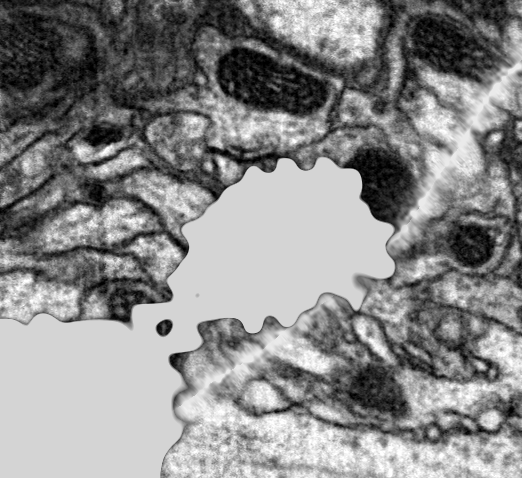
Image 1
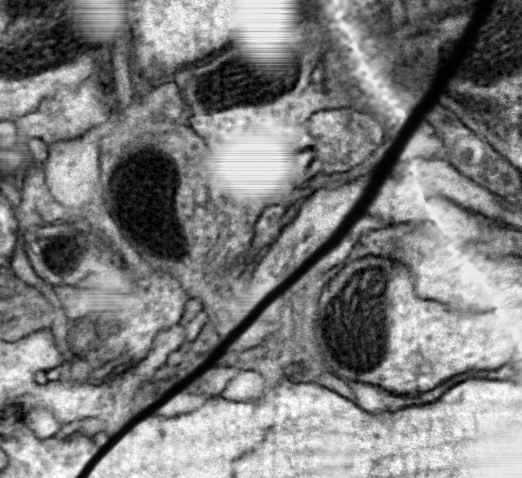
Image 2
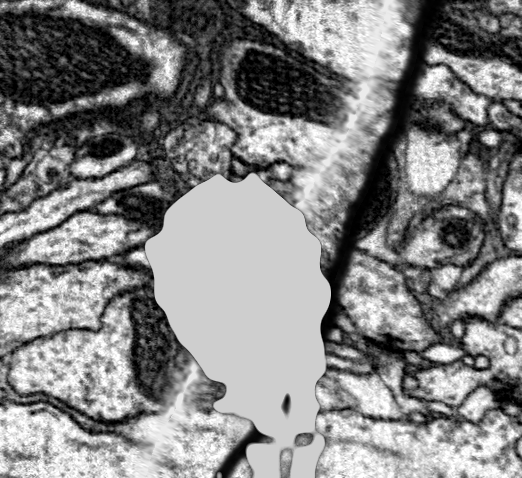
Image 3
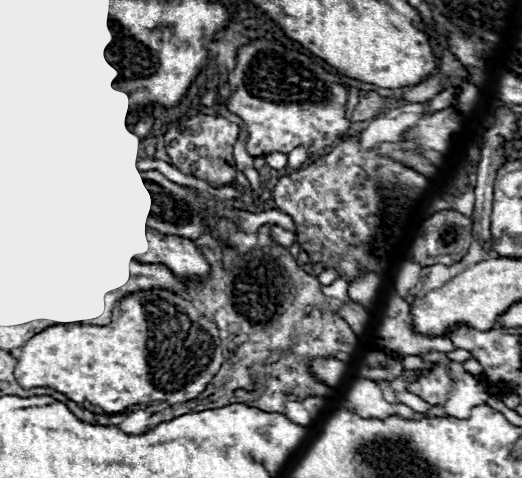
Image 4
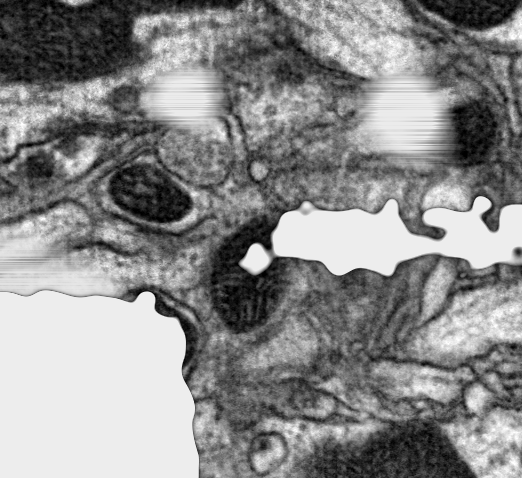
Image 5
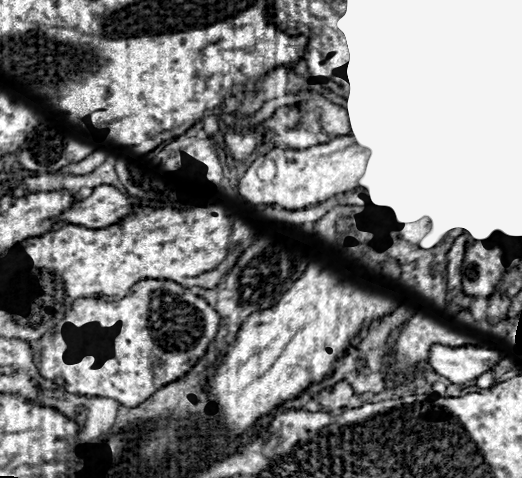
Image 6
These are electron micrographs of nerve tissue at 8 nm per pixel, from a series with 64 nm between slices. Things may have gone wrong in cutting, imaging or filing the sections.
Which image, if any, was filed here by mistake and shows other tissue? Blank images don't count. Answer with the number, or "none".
none

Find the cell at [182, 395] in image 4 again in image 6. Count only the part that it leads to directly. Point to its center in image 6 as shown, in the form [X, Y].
[127, 351]

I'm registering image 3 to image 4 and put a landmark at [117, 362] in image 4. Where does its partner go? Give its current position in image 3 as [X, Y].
[111, 367]

